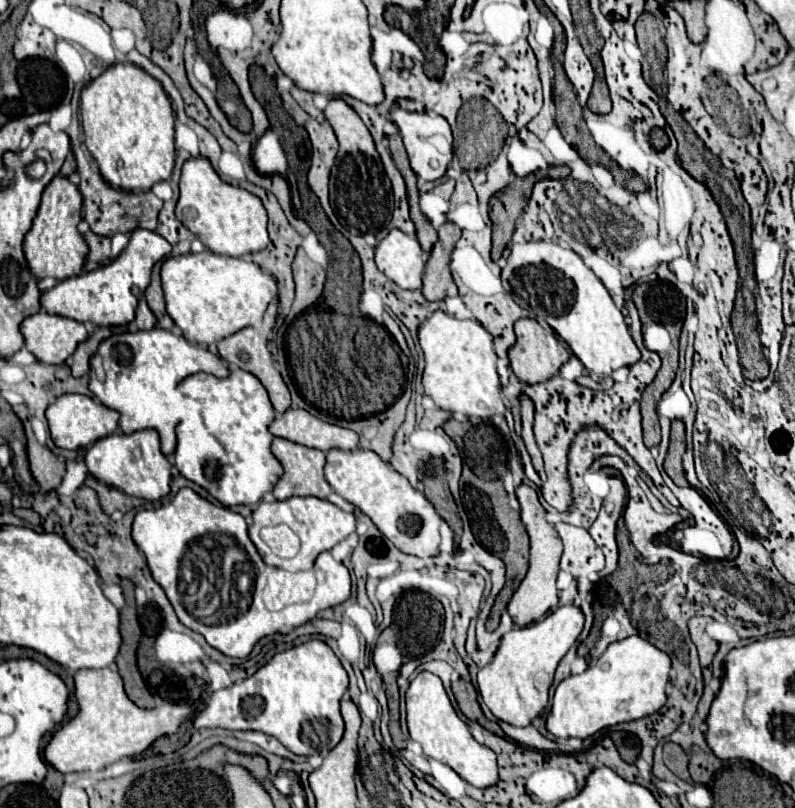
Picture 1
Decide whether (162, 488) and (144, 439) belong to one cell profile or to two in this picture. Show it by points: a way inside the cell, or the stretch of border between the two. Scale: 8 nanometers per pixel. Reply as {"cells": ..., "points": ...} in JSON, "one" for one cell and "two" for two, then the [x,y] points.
{"cells":"one","points":[[155,467]]}

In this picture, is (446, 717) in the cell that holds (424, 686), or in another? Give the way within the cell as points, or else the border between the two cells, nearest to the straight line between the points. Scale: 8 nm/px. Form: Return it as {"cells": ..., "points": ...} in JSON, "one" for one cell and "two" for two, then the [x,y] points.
{"cells":"one","points":[[432,704]]}

